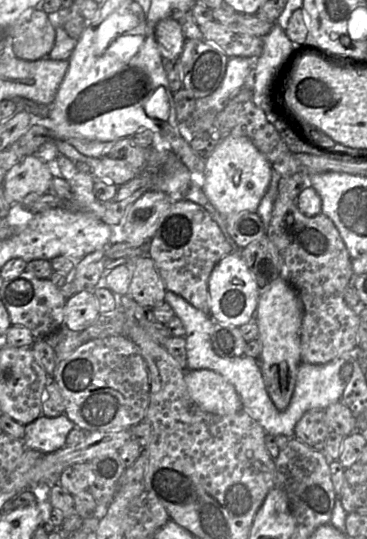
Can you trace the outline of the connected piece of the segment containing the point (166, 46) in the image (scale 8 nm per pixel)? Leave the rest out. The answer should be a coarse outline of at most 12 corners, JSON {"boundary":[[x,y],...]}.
{"boundary":[[177,20],[155,26],[155,40],[164,60],[176,60],[186,38]]}

